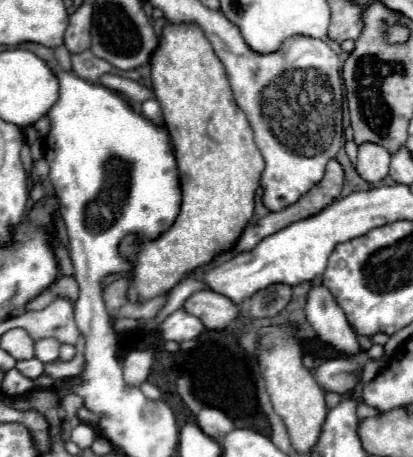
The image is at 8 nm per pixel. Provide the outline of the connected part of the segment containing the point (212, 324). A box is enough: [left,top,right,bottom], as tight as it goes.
[184,290,240,330]

